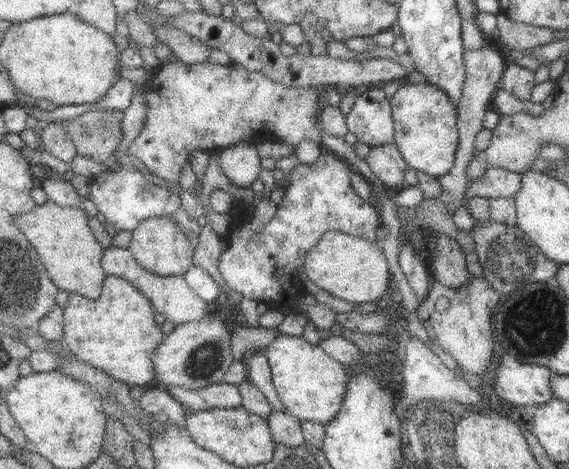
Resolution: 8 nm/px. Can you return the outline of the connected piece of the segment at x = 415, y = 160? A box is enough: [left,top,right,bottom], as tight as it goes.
[390,80,459,176]

